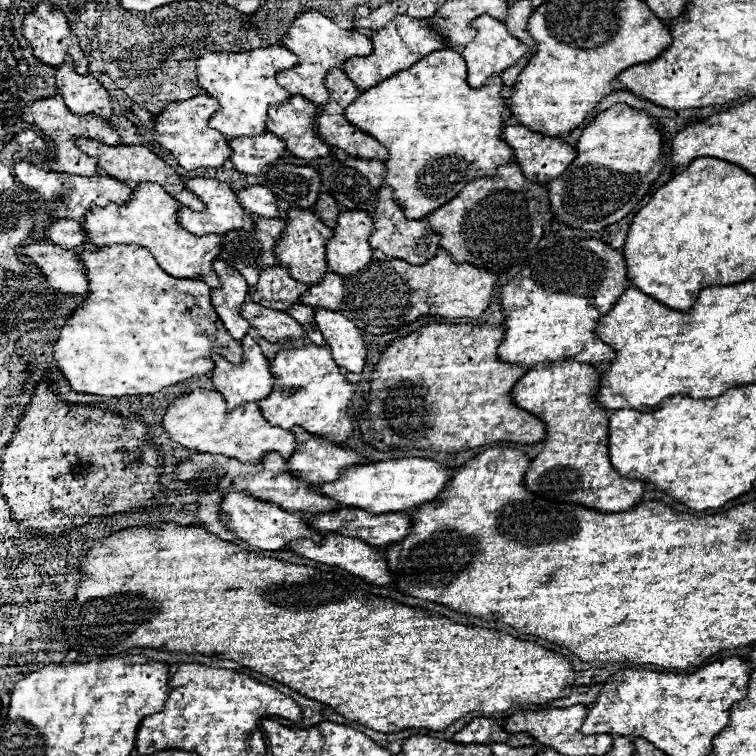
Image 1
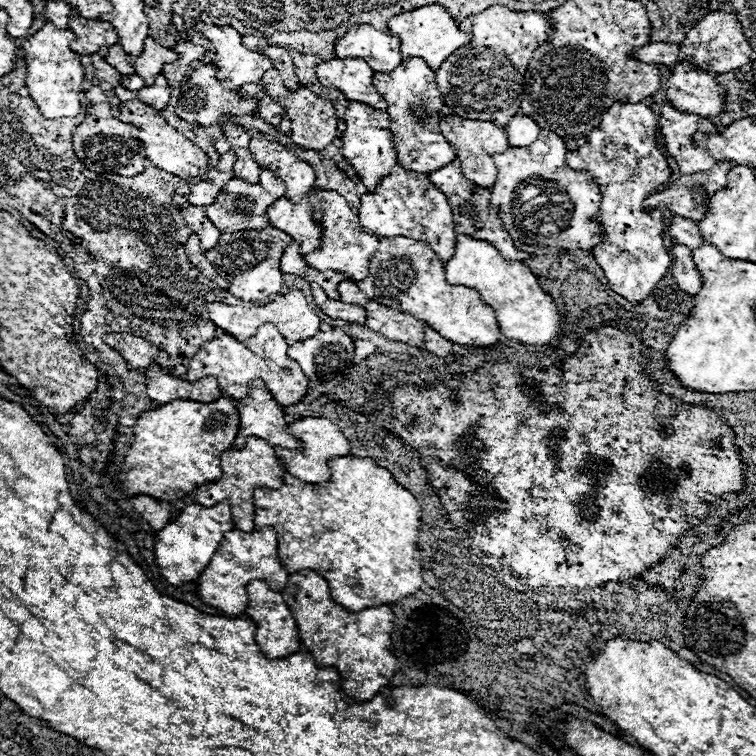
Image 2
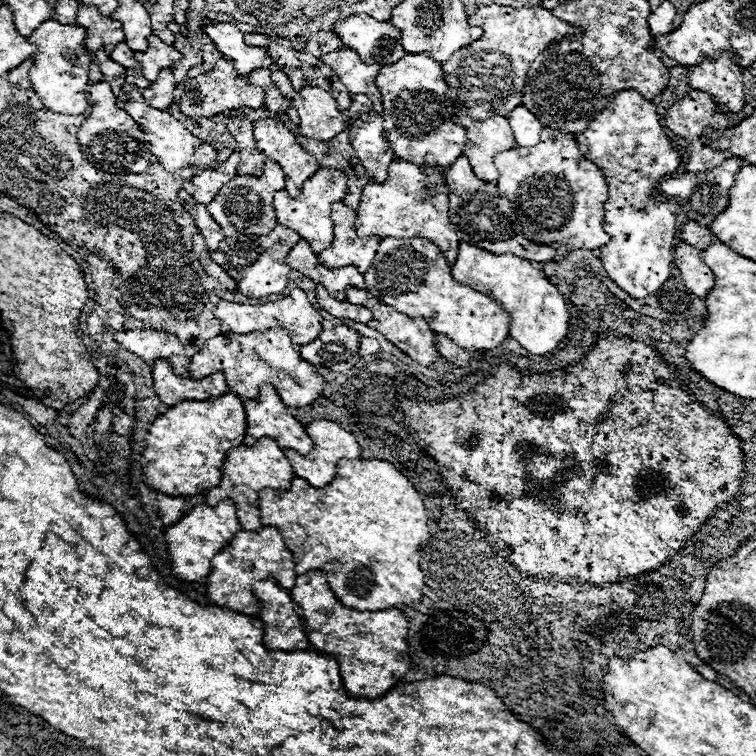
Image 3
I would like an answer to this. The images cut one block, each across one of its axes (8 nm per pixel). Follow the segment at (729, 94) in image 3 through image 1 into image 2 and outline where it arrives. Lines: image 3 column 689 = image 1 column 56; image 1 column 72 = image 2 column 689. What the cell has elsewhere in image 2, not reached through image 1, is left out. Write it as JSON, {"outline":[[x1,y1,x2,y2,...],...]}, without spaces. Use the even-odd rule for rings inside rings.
{"outline":[[676,64,672,68,672,74,666,82,666,102,670,102,674,108,698,116,718,116,722,112,722,88,716,84,712,72,700,72,692,64]]}

